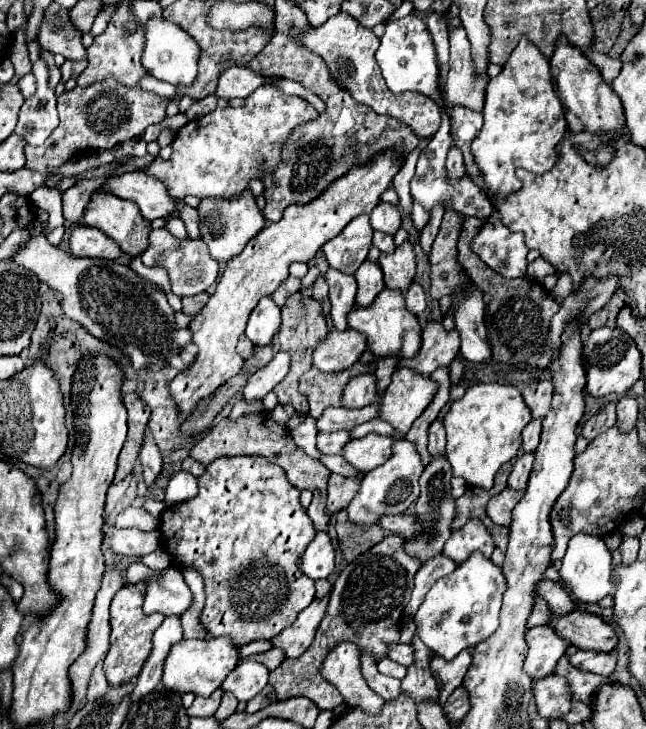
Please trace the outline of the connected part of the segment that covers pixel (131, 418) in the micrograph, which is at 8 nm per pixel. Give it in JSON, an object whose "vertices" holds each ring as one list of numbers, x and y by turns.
{"vertices":[[135,393,123,395,123,403,125,403,125,409,127,409,129,433,127,433,125,447,121,449,121,455,119,455,119,467,117,467,117,473,115,473,115,481,121,481,127,475,131,475,135,459,137,459,139,451,141,451,141,443,143,443,149,413,151,413,149,407]]}

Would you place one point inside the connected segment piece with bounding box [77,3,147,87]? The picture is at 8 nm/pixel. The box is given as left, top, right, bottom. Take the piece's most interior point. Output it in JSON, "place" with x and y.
{"place":[117,53]}

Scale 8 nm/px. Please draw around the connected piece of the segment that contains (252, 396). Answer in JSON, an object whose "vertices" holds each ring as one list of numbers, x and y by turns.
{"vertices":[[279,351,269,365,265,365,263,369,259,369,257,373,253,373,249,377,247,385,241,389,241,397,245,401,257,401,257,399,261,401,267,393,273,391,273,387,279,381,283,381,283,377,289,371,289,361,291,361,289,355,283,353,283,351]]}

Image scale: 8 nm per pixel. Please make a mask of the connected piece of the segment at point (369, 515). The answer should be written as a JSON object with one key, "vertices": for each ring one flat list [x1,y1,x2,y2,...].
{"vertices":[[407,439,393,441,391,459,365,475,357,495,347,505,345,511,347,511,349,519,351,519,351,523,359,525,361,529,369,529,369,527,375,527,375,523,383,515,405,513,411,507,411,503,419,497,419,483,417,481,419,481,421,473,423,473,423,465,421,465,419,453,415,451,415,445,409,443]]}

